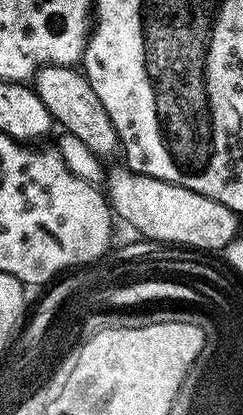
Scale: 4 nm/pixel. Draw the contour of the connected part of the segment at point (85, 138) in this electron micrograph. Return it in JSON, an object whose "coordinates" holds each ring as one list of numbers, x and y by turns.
{"coordinates":[[50,64,41,68,34,77,34,87,38,98,50,110,53,121,60,124,64,132,69,132,84,142,99,158,117,155,120,148,120,139,114,130,114,122,110,122,110,114,102,106,98,94,94,94,94,86,84,77,83,71,66,64]]}

